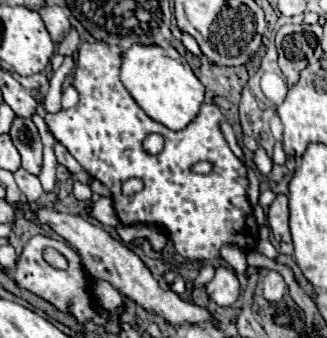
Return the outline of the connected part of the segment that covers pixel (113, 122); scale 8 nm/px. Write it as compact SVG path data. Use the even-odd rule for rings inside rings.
M83 42L79 46L71 82L79 92L79 102L75 108L45 116L55 140L113 192L113 204L123 224L155 224L167 230L181 256L189 260L215 260L223 244L253 248L259 228L247 200L247 172L223 138L221 110L215 104L203 104L197 120L185 130L173 132L151 120L131 98L119 80L121 60L121 54L111 52L103 42ZM153 132L165 138L159 154L143 150L145 136ZM199 160L211 160L215 164L213 172L207 176L195 174L191 166ZM133 176L141 178L145 188L133 196L123 196L121 184Z

